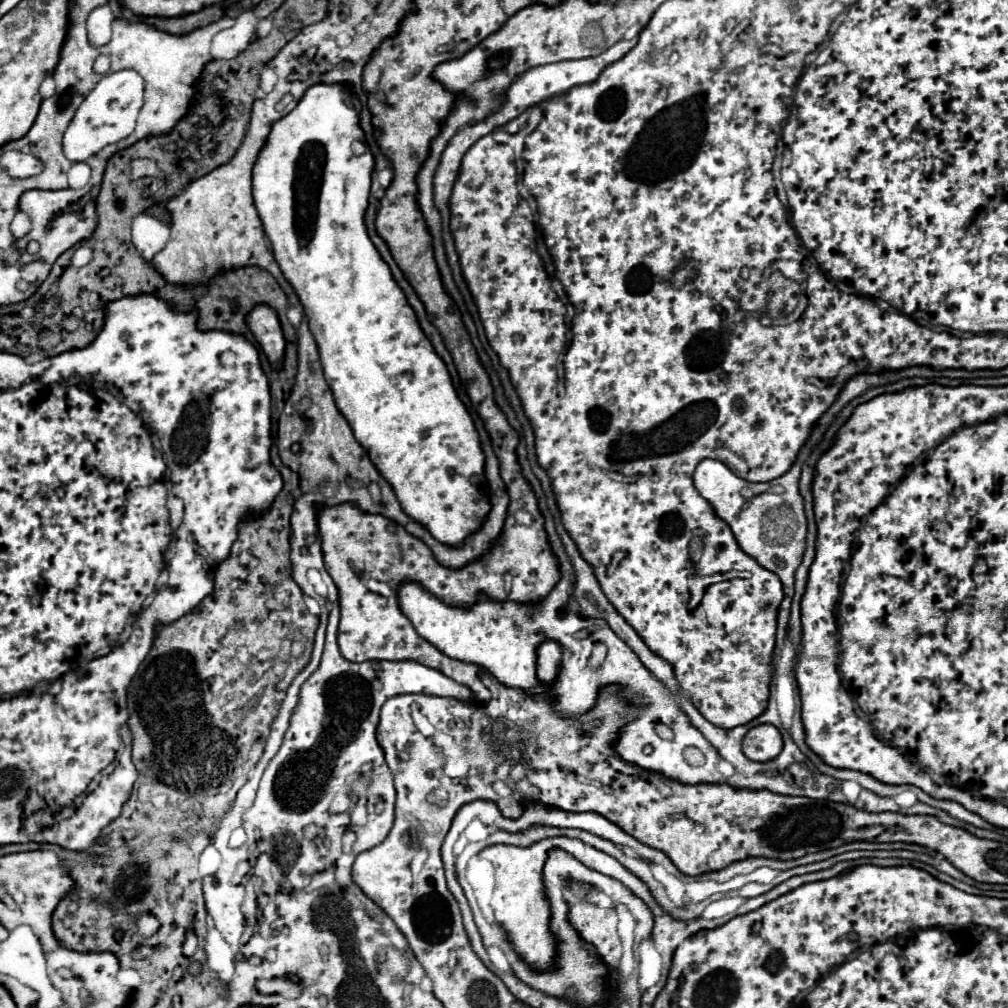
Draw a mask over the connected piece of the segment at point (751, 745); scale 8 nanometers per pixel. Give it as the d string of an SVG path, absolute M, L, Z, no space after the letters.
M758 725L752 727L742 741L744 755L752 761L772 761L780 755L782 735L774 725Z

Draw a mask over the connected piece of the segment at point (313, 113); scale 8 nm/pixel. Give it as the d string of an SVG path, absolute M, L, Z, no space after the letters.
M314 85L314 87L310 87L304 93L304 97L300 99L300 103L296 105L296 109L272 125L270 137L268 137L268 141L266 141L266 145L264 145L262 153L258 155L258 161L254 165L252 197L254 197L256 211L258 211L260 221L262 221L264 233L272 243L272 253L276 257L276 263L280 265L284 277L290 281L296 295L300 297L300 303L302 303L304 313L308 317L308 325L310 325L312 335L314 335L314 339L318 343L318 353L320 353L320 361L322 361L322 367L324 367L324 377L326 377L326 381L328 381L328 385L330 385L330 389L334 393L336 407L348 419L356 441L360 441L360 445L372 457L372 463L380 469L382 477L392 485L402 509L414 521L422 523L438 541L442 541L446 545L460 545L466 535L480 529L484 517L490 511L488 493L486 493L486 479L484 479L484 453L482 453L482 447L480 447L480 439L478 439L474 421L468 415L462 401L458 399L444 361L436 355L432 343L422 333L422 329L420 329L420 325L416 321L414 309L408 305L402 289L392 279L392 273L390 273L388 265L382 261L380 253L376 251L376 247L368 239L368 231L366 231L366 225L364 225L364 213L366 213L366 207L368 207L370 181L372 181L372 171L374 171L374 157L372 157L370 151L366 151L362 155L354 153L352 145L356 141L364 139L364 131L360 129L358 113L360 113L358 99L354 99L354 97L346 99L344 89L340 85Z

